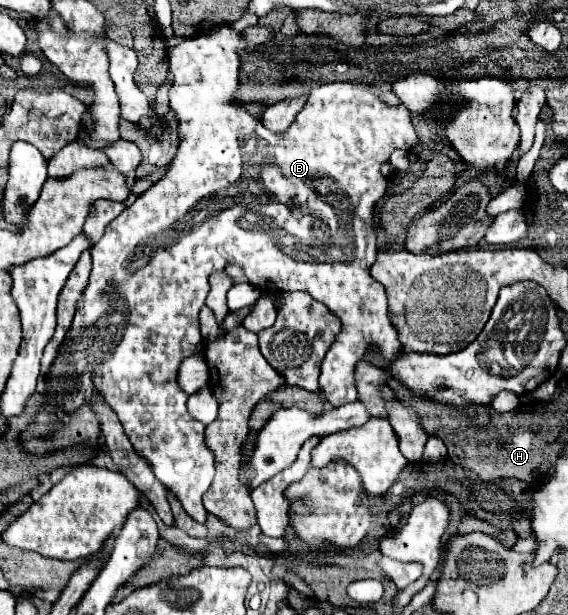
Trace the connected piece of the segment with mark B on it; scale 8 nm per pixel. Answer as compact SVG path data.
M220 26L214 28L208 34L200 34L198 38L186 40L180 46L176 46L174 50L170 50L168 54L168 62L170 62L170 72L172 72L172 86L170 86L170 106L176 112L178 118L178 136L180 136L180 144L178 144L178 152L174 156L174 160L170 162L170 168L166 170L166 174L154 184L150 186L144 194L140 194L136 198L136 202L128 208L124 208L124 212L114 218L104 236L90 248L92 252L92 274L88 280L88 286L82 294L82 298L76 304L76 314L72 320L72 326L58 350L56 360L52 362L50 370L42 376L44 382L54 380L54 378L86 378L86 386L82 386L82 390L70 388L64 390L66 398L56 398L56 400L44 400L44 406L56 406L60 408L64 414L72 414L74 410L86 406L92 398L92 394L100 394L104 398L104 402L116 412L118 420L124 426L124 432L128 436L128 440L132 442L132 448L138 456L142 456L144 460L148 460L148 464L152 466L154 476L180 500L182 508L186 510L186 514L200 524L206 524L208 512L202 504L202 496L204 492L210 488L210 480L214 478L214 454L212 450L206 446L204 440L204 430L206 426L198 420L194 420L186 408L186 400L188 394L178 386L178 368L180 362L192 354L202 356L204 354L204 344L202 344L202 334L200 334L200 324L198 324L198 312L204 306L206 294L208 294L208 276L214 270L224 270L228 264L238 264L240 268L244 268L248 280L260 288L262 292L270 294L270 292L288 292L288 290L302 290L308 292L314 300L322 302L328 306L328 310L340 318L342 322L342 330L336 336L336 340L332 342L328 354L322 360L322 374L320 374L320 392L326 396L326 400L332 406L342 406L348 402L356 402L358 400L358 390L356 390L356 382L354 382L354 370L356 364L366 360L366 354L370 350L380 352L380 356L384 360L394 360L400 352L402 352L402 344L398 340L398 330L392 324L390 316L388 316L388 300L386 300L386 290L380 282L376 282L370 276L370 266L376 262L378 256L378 246L376 246L376 230L374 230L374 210L376 204L382 200L382 196L388 190L388 182L386 178L380 174L380 164L384 160L390 158L390 154L394 150L410 150L418 144L418 136L416 130L412 126L412 114L408 112L408 108L404 104L400 106L388 106L378 94L374 94L366 84L358 84L358 82L332 82L332 84L322 84L320 88L310 92L310 98L306 102L306 106L298 112L296 120L290 124L288 130L276 134L270 132L268 128L264 128L250 112L246 112L238 100L234 100L232 96L238 92L238 78L240 78L240 54L238 50L244 50L248 46L248 42L244 42L244 38L232 30L230 26Z

